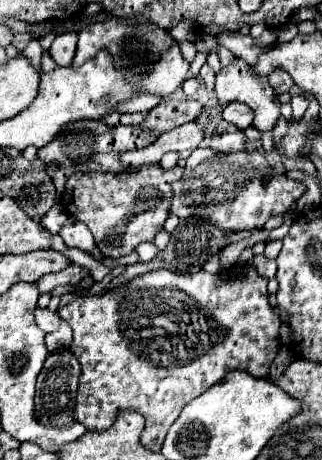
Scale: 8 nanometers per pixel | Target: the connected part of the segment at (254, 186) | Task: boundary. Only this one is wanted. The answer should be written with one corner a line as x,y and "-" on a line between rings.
198,147
186,159
182,179
178,179
172,185
174,201
170,213
178,215
180,219
190,215
204,217
224,231
244,231
254,227
262,229
268,217
278,213
288,213
290,205
298,201
306,191
302,181
292,181
288,177
282,177
284,175
282,169
276,169
276,175
278,175
276,179
264,185
260,183
260,175
248,161
246,151
224,155
212,151
210,147

